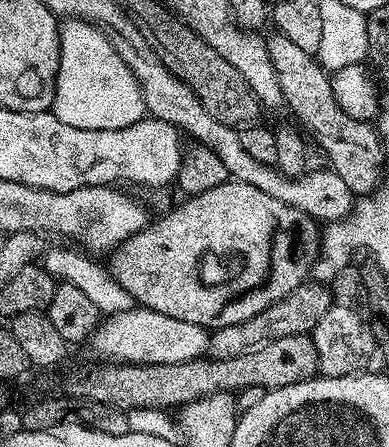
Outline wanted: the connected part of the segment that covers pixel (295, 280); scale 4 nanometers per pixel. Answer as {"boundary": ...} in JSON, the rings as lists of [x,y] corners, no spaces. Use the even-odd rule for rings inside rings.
{"boundary":[[[233,178],[183,201],[109,253],[112,278],[128,290],[135,305],[213,330],[244,322],[307,283],[320,248],[319,225],[308,214]]]}

